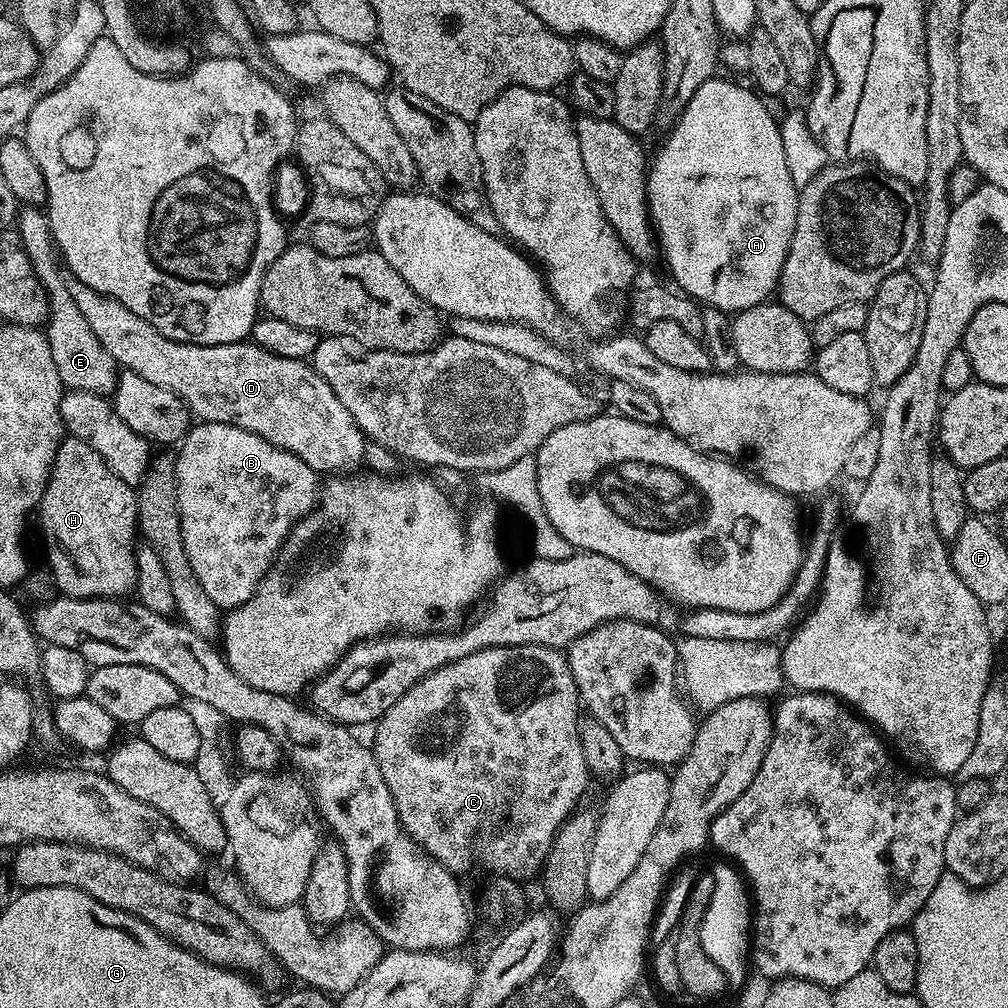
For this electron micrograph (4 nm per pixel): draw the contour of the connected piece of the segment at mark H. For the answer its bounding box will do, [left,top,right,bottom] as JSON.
[39,434,136,600]

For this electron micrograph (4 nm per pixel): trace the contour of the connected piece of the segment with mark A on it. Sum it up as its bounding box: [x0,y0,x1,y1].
[646,78,798,314]

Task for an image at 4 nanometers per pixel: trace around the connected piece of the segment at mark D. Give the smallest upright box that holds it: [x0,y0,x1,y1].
[64,276,366,474]

